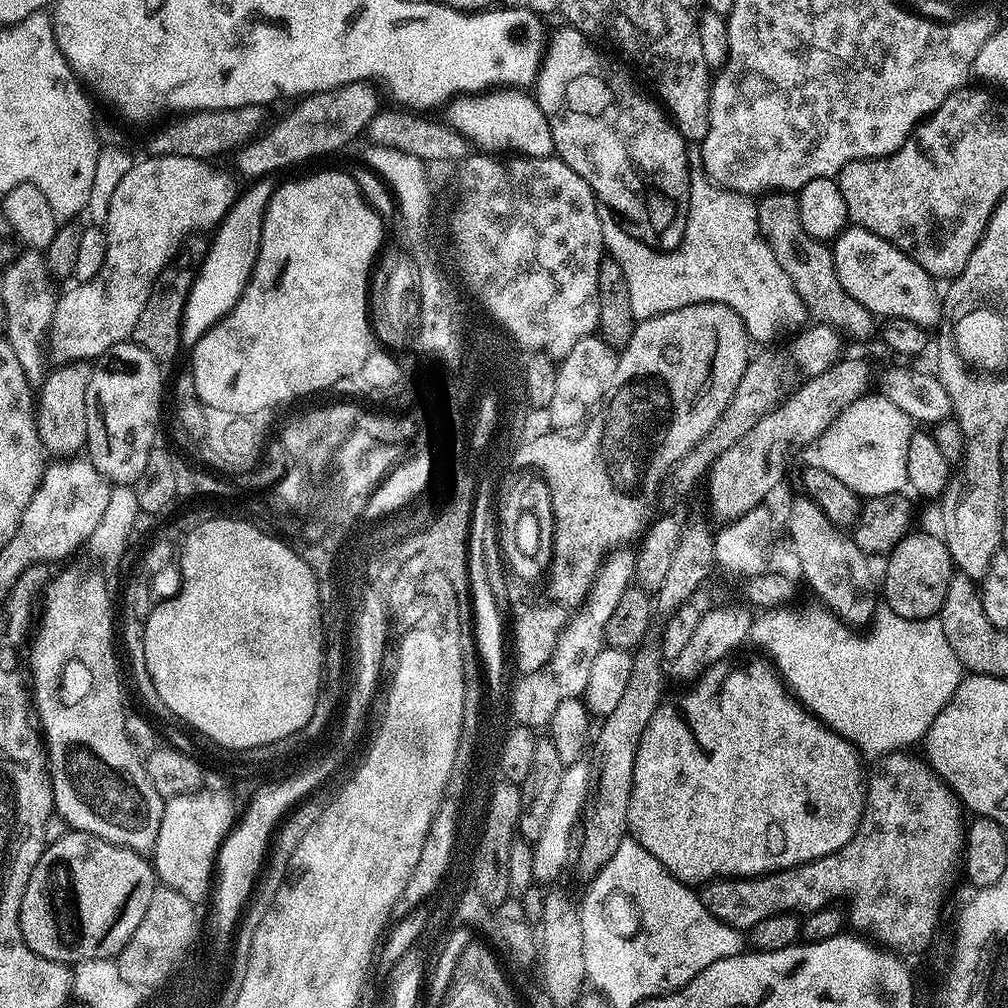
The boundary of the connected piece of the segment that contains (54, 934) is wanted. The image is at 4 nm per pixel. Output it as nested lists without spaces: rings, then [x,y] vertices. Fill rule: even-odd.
[[[68,830],[64,837],[47,845],[44,853],[38,858],[38,866],[34,866],[34,870],[30,874],[30,882],[26,882],[26,894],[22,894],[20,929],[26,946],[30,946],[30,950],[34,950],[34,954],[38,954],[42,958],[69,966],[75,966],[87,960],[110,960],[116,957],[126,946],[126,942],[130,942],[130,934],[134,934],[134,930],[138,930],[138,922],[142,922],[142,917],[146,915],[146,906],[150,906],[150,898],[158,886],[153,865],[149,861],[147,864],[144,860],[147,859],[134,849],[121,848],[120,845],[111,844],[108,840],[98,838],[89,832]]]

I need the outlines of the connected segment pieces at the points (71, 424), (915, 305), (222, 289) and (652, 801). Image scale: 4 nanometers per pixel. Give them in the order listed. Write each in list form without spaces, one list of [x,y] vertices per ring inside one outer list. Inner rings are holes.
[[[64,362],[45,375],[44,385],[38,389],[38,399],[34,404],[36,430],[45,453],[52,455],[53,452],[56,458],[70,458],[87,445],[86,386],[90,386],[91,373],[91,363]]]
[[[849,226],[831,241],[834,270],[842,290],[854,298],[873,317],[910,318],[923,328],[931,329],[942,319],[942,296],[936,293],[937,281],[918,262],[914,262],[902,250],[898,250],[886,238],[878,238],[870,230]]]
[[[272,176],[253,179],[249,183],[252,185],[237,195],[232,207],[215,229],[216,237],[211,237],[204,264],[196,272],[196,281],[192,283],[190,298],[186,302],[182,318],[181,345],[197,344],[239,302],[254,270],[254,262],[258,258],[264,215],[270,198],[278,187],[277,181],[274,181]]]
[[[763,659],[756,660],[753,664],[748,664],[745,668],[728,669],[727,663],[721,662],[715,664],[713,668],[708,668],[699,680],[691,685],[692,688],[684,697],[681,698],[680,704],[672,705],[669,702],[661,703],[660,709],[654,714],[654,718],[650,718],[650,726],[646,726],[646,734],[642,734],[642,742],[638,746],[638,758],[634,758],[634,782],[630,790],[630,810],[628,811],[628,831],[631,835],[644,847],[650,854],[654,854],[654,858],[658,858],[658,862],[662,862],[662,866],[671,876],[676,876],[679,880],[683,880],[689,886],[700,886],[709,880],[717,878],[747,878],[749,876],[767,876],[770,872],[781,872],[783,868],[797,868],[799,864],[806,863],[807,860],[817,860],[823,856],[828,856],[832,852],[837,852],[842,846],[846,846],[846,842],[850,842],[850,838],[855,834],[856,827],[860,825],[860,819],[864,813],[864,794],[866,791],[866,771],[860,763],[862,757],[859,752],[853,748],[848,740],[842,739],[836,732],[825,727],[816,719],[788,690],[785,688],[783,681],[777,676],[769,663]]]

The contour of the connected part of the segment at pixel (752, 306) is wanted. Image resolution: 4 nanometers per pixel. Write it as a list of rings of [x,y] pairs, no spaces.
[[[699,143],[687,145],[688,171],[692,173],[690,182],[690,210],[684,231],[684,240],[675,252],[658,252],[648,247],[628,232],[609,204],[597,203],[598,218],[602,226],[602,238],[609,255],[616,259],[626,274],[626,286],[630,290],[630,310],[637,321],[654,318],[658,314],[666,314],[670,310],[678,310],[682,306],[695,304],[721,304],[730,306],[742,318],[749,337],[756,340],[772,340],[783,334],[787,328],[796,330],[809,319],[804,309],[798,290],[794,290],[794,282],[778,266],[778,258],[774,258],[774,250],[764,241],[758,226],[757,201],[743,192],[732,192],[712,183],[704,173],[704,163],[700,157]]]

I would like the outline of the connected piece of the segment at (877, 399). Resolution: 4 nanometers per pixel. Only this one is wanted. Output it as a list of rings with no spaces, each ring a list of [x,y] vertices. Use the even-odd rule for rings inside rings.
[[[869,394],[858,402],[846,406],[836,421],[820,435],[818,463],[828,468],[834,478],[855,488],[861,498],[885,496],[895,492],[903,493],[908,488],[906,474],[906,446],[914,431],[914,421],[894,402],[882,394]]]

